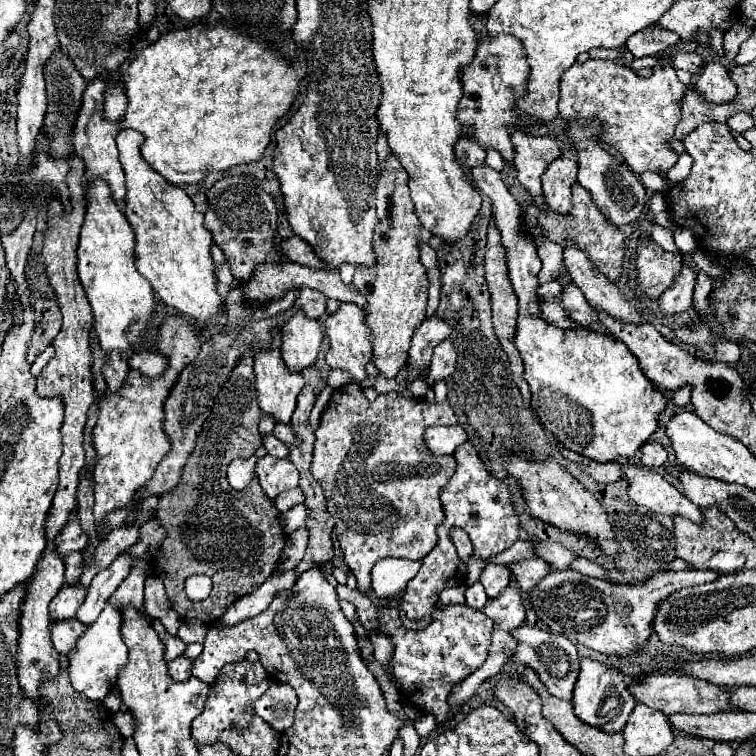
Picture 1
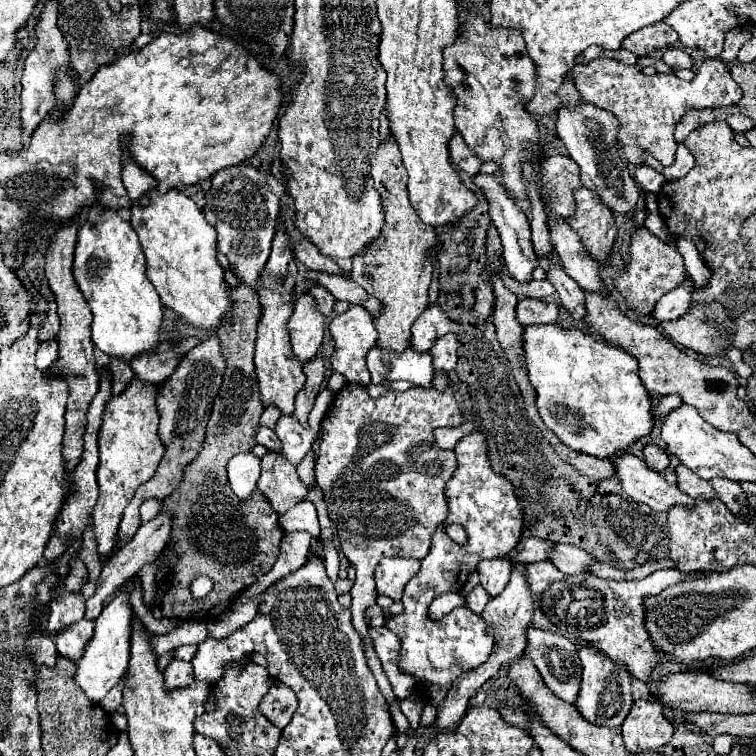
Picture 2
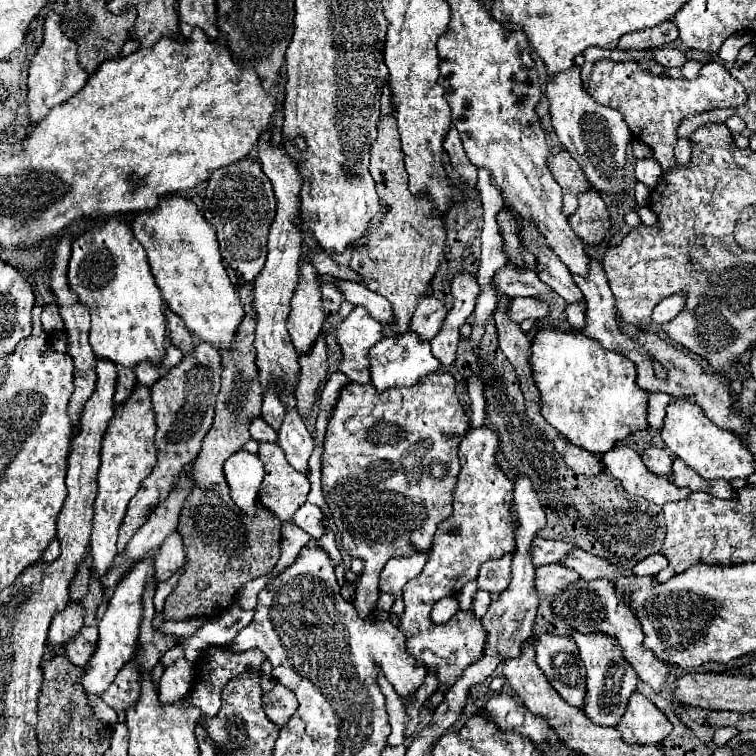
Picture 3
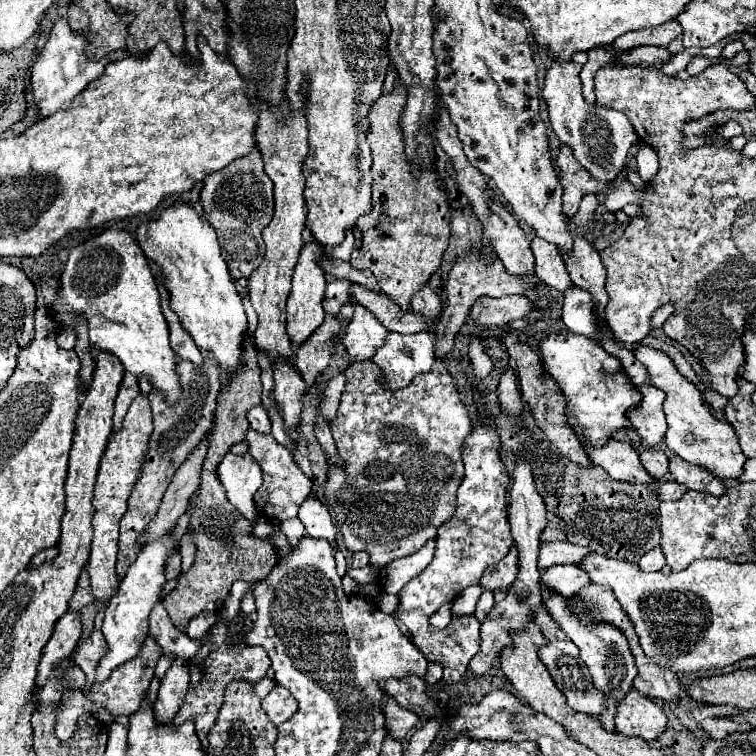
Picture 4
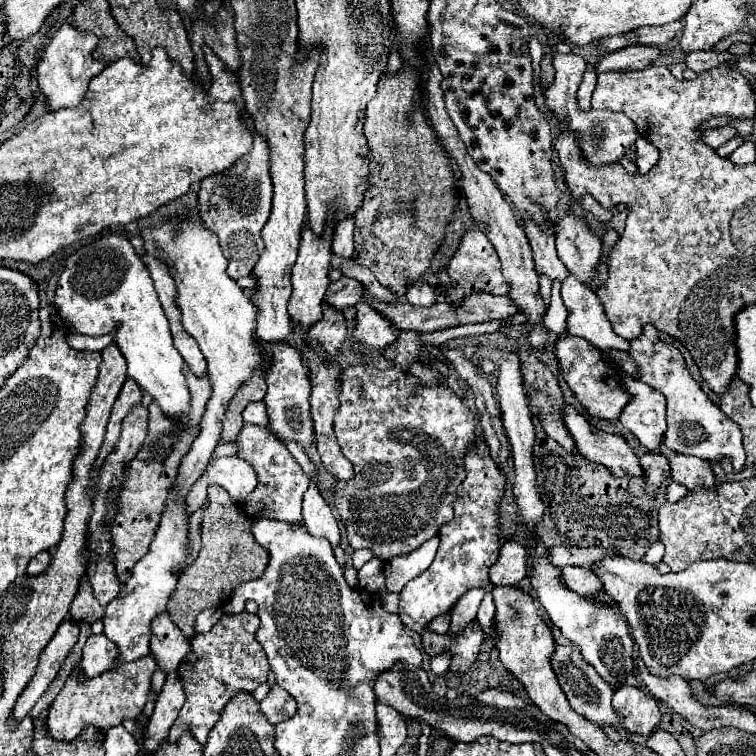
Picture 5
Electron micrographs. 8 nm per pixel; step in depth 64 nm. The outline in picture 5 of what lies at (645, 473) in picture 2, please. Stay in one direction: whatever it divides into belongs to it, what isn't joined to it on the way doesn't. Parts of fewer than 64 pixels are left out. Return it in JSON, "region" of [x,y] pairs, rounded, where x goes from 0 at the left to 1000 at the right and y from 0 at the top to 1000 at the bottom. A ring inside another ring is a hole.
{"region":[[[749,534],[743,537],[743,558],[746,563],[751,566],[757,582],[762,585],[762,593],[770,603],[775,603],[778,608],[783,611],[791,611],[796,616],[802,616],[812,630],[847,630],[849,627],[849,619],[847,619],[847,611],[841,606],[841,601],[833,595],[833,590],[828,587],[828,582],[823,577],[815,577],[815,574],[804,574],[788,563],[780,561],[780,556],[767,548],[757,534]],[[886,638],[884,640],[884,651],[881,651],[881,659],[884,664],[897,664],[910,648],[902,643],[902,640],[894,640],[894,638]]]}

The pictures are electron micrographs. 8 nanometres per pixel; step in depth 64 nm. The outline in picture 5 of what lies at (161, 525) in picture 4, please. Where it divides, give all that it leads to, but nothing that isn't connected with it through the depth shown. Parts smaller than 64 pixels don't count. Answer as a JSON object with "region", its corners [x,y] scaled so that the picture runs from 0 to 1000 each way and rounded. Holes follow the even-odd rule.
{"region":[[[220,294],[206,302],[188,304],[190,331],[217,347],[225,357],[225,365],[233,373],[235,394],[233,402],[241,410],[241,431],[254,442],[267,460],[267,468],[275,479],[275,497],[280,508],[280,524],[272,532],[272,545],[265,556],[265,574],[254,585],[254,593],[238,611],[238,624],[233,640],[238,643],[238,659],[249,653],[251,643],[272,622],[283,593],[288,590],[294,571],[294,553],[299,548],[302,532],[312,524],[315,513],[336,497],[339,489],[352,495],[360,484],[360,471],[352,466],[347,450],[339,447],[339,421],[341,405],[333,399],[333,389],[312,376],[299,362],[302,344],[296,341],[288,315],[272,307],[270,299],[249,294]]]}

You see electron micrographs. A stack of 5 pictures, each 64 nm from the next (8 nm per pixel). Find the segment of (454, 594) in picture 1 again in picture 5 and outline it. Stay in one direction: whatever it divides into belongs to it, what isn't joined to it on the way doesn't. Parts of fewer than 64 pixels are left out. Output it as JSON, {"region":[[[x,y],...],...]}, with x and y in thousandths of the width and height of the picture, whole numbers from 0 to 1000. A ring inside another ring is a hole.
{"region":[[[595,812],[579,815],[566,825],[565,831],[569,836],[577,836],[577,839],[590,839],[593,828],[595,828]]]}

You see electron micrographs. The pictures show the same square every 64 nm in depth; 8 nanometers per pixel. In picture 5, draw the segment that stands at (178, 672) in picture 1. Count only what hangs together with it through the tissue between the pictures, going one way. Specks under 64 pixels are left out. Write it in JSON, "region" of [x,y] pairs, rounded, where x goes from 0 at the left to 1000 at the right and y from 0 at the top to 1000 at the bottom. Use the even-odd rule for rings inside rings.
{"region":[[[225,892],[225,897],[220,897],[217,910],[206,926],[204,944],[198,947],[196,960],[193,960],[193,976],[188,981],[188,989],[193,995],[206,995],[212,984],[222,976],[225,960],[235,950],[241,931],[243,931],[241,905],[235,902],[233,892]]]}

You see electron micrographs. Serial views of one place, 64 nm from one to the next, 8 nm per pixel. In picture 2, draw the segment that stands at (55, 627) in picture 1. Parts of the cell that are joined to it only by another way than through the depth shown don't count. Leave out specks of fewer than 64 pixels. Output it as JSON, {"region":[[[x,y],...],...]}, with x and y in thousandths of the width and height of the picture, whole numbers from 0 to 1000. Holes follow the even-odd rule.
{"region":[[[108,820],[108,823],[93,828],[93,833],[85,833],[82,839],[77,839],[74,857],[82,868],[93,870],[95,876],[103,876],[108,870],[114,852],[119,849],[122,839],[124,839],[124,820]]]}

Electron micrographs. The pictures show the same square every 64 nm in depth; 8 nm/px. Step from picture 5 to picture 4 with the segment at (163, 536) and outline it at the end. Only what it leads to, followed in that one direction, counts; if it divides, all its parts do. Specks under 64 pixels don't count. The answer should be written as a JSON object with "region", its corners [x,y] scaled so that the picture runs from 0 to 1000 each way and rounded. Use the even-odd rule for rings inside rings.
{"region":[[[228,701],[222,706],[217,706],[214,712],[198,717],[196,722],[190,722],[188,733],[183,733],[180,743],[172,749],[167,765],[159,770],[156,786],[143,796],[140,812],[138,812],[138,825],[135,825],[135,839],[143,849],[143,865],[135,870],[135,878],[130,881],[127,889],[127,899],[140,899],[146,894],[146,889],[151,884],[156,884],[159,878],[175,873],[183,868],[183,862],[188,860],[188,852],[196,841],[196,815],[201,810],[201,804],[206,799],[212,799],[214,794],[214,783],[220,775],[220,741],[235,730],[238,720],[230,714]]]}

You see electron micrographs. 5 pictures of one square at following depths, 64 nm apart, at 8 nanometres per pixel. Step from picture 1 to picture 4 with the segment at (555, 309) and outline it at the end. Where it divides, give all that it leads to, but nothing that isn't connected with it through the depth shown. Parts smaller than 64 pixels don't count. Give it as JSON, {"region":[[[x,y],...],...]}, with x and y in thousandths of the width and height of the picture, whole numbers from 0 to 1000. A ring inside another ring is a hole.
{"region":[[[635,392],[619,413],[619,423],[640,431],[661,431],[675,423],[685,423],[704,410],[704,402],[693,392],[648,394]]]}

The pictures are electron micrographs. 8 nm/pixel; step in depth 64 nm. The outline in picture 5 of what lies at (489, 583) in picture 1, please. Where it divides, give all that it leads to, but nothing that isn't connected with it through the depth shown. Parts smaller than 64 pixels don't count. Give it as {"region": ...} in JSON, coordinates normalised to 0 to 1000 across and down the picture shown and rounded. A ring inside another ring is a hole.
{"region":[[[672,714],[661,725],[661,738],[648,751],[648,770],[680,775],[696,762],[696,728],[690,720]]]}

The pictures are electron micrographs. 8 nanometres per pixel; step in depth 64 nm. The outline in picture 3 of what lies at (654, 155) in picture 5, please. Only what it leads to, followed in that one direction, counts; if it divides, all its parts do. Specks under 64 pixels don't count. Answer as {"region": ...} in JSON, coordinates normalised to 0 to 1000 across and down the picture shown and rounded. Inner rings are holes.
{"region":[[[857,206],[857,209],[844,209],[841,212],[841,238],[852,241],[857,249],[865,249],[870,243],[870,235],[876,230],[876,222],[870,217],[870,212],[865,206]]]}

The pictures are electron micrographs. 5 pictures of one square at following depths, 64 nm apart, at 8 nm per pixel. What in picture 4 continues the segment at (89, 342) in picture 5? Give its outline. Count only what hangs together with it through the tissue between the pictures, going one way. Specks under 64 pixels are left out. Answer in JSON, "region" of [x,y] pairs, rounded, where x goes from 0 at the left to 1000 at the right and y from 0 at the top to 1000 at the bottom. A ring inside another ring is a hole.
{"region":[[[83,434],[77,440],[77,447],[74,448],[74,452],[79,460],[86,463],[95,463],[101,455],[101,442],[99,438],[95,434]]]}

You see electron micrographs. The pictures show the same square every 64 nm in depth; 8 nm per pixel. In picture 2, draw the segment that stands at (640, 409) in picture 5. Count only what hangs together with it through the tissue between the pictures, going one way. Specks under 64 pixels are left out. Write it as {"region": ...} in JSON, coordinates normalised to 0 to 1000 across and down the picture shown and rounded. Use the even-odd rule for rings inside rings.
{"region":[[[878,524],[878,526],[873,526],[870,537],[865,540],[865,553],[870,553],[870,550],[878,550],[878,548],[884,548],[886,542],[897,540],[899,534],[902,534],[902,526],[897,526],[897,524]]]}

